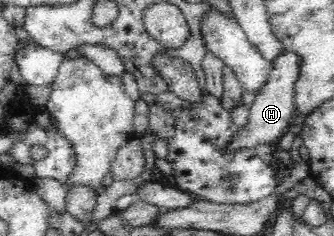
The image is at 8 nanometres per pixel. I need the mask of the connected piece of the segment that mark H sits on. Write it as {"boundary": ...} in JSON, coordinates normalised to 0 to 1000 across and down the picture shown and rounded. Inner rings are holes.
{"boundary":[[[844,208],[808,271],[814,280],[802,339],[790,347],[790,364],[781,369],[766,419],[749,445],[740,534],[725,542],[707,581],[695,585],[695,610],[683,627],[689,640],[719,623],[760,636],[763,619],[778,610],[826,619],[832,585],[841,585],[883,513],[880,398],[886,347],[901,322],[901,242],[886,216]]]}

